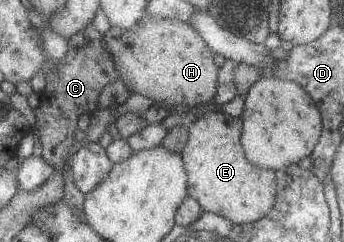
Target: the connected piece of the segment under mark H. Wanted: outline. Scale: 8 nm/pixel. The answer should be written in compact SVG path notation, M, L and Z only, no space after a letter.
M146 16L133 29L112 26L104 35L104 45L111 53L120 80L132 94L140 94L169 107L194 107L211 103L217 95L219 67L215 53L189 22Z

